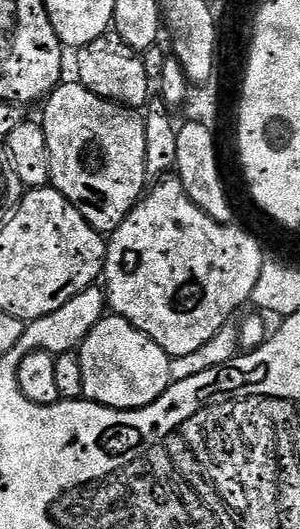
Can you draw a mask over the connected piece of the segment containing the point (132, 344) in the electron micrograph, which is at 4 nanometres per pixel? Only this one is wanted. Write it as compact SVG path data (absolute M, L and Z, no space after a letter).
M113 313L107 314L92 328L83 340L78 356L80 357L80 374L84 377L82 399L99 403L101 407L113 407L116 411L136 411L140 407L155 403L172 382L171 356L166 355L164 349L160 349L160 345L152 341L152 337L140 333L140 329L132 326L127 319Z

